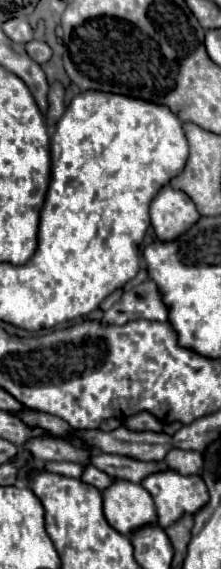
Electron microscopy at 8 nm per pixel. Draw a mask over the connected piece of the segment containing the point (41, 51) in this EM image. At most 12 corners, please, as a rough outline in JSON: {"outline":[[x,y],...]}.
{"outline":[[41,39],[25,43],[25,51],[37,63],[51,57],[49,45]]}

